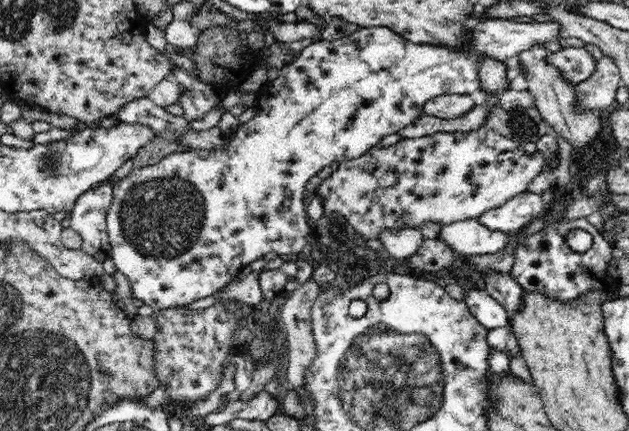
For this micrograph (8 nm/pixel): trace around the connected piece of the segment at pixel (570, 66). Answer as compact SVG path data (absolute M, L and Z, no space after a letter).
M571 41L566 42L564 48L550 53L546 60L556 66L566 80L573 83L580 83L590 75L594 75L596 71L596 60L592 58L592 54L582 44L574 41L572 41L572 46Z

